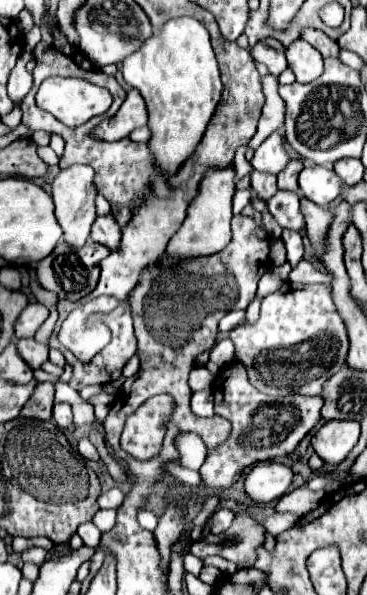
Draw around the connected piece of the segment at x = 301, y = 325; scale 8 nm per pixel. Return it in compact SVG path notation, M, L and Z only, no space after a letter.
M286 282L278 292L262 298L260 320L254 326L240 324L230 338L236 346L236 360L246 364L252 386L270 396L316 396L322 392L322 384L346 366L346 326L326 284L292 286Z

